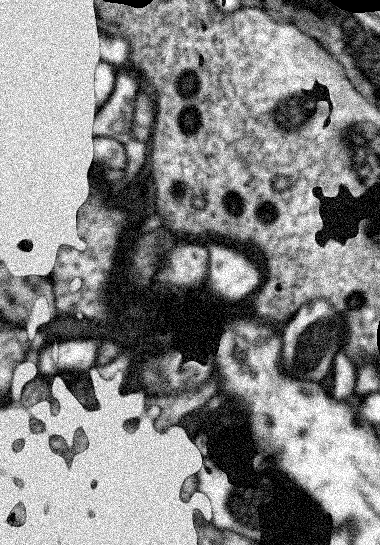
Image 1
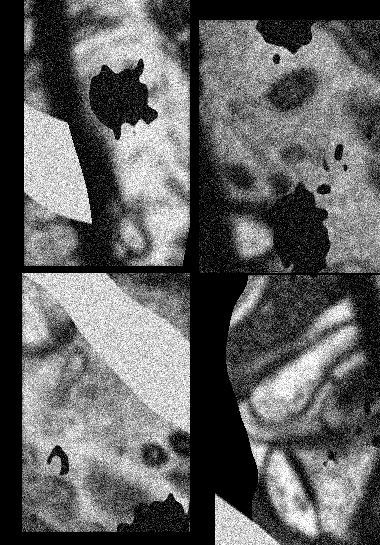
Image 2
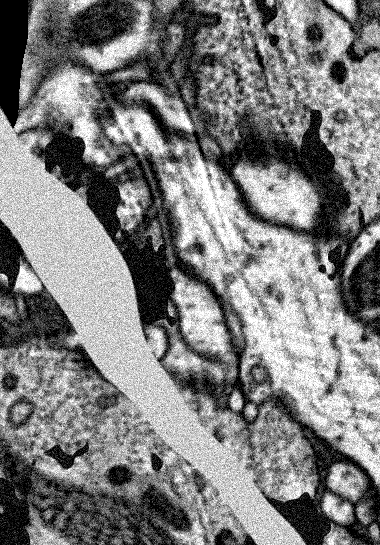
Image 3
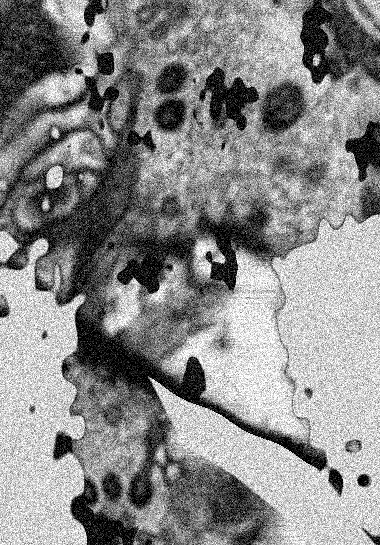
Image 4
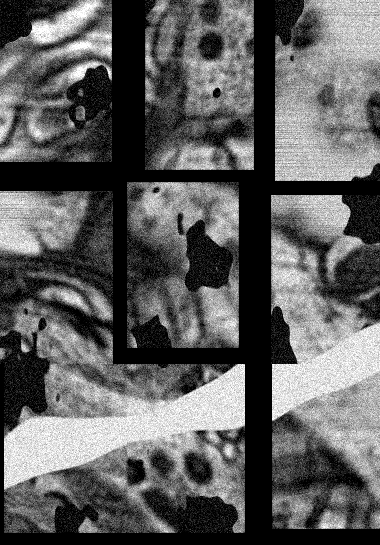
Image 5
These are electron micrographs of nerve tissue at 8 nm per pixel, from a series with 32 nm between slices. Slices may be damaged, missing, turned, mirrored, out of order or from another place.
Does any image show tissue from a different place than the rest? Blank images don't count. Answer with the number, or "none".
none

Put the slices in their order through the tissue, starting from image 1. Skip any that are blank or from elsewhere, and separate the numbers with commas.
1, 2, 4, 5, 3

